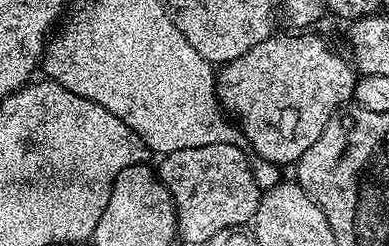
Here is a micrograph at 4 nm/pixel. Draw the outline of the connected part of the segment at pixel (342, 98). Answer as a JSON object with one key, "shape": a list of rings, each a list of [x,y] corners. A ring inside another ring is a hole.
{"shape":[[[272,34],[265,42],[257,42],[253,50],[245,50],[241,58],[233,58],[217,72],[220,105],[236,116],[234,119],[242,139],[251,143],[250,151],[255,151],[261,159],[276,166],[298,162],[305,150],[309,150],[309,146],[321,138],[331,115],[340,111],[354,97],[357,79],[352,61],[346,55],[338,56],[321,37],[307,36],[311,34],[279,35]]]}

